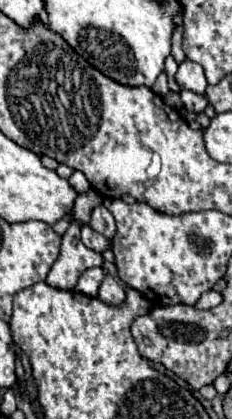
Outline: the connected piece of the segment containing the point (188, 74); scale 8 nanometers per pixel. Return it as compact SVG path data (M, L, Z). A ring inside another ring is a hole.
M184 59L184 63L178 65L174 79L180 85L180 89L190 89L190 91L196 91L200 95L204 95L206 85L208 85L206 77L204 77L204 69L200 67L200 63L194 63L190 59Z

